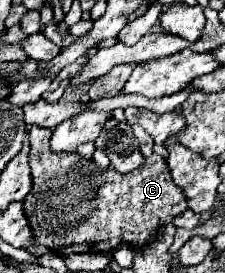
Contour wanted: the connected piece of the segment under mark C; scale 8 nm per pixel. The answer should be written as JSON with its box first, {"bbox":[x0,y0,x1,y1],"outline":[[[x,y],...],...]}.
{"bbox":[23,129,187,255],"outline":[[[29,129],[33,189],[25,197],[23,207],[33,227],[35,241],[53,249],[57,255],[105,253],[115,249],[121,241],[141,249],[153,239],[161,225],[171,223],[175,215],[187,209],[187,197],[175,187],[163,157],[153,153],[143,161],[143,167],[131,173],[117,173],[113,169],[99,169],[79,153],[51,153],[49,137],[51,129]]]}

